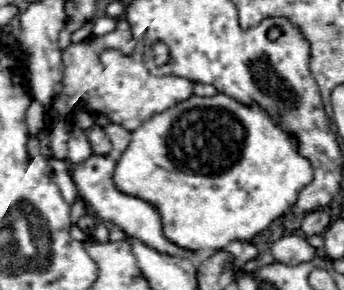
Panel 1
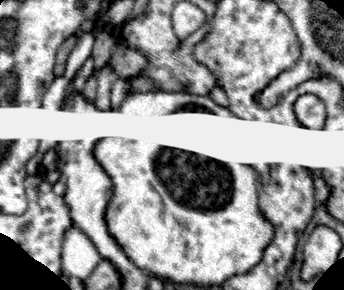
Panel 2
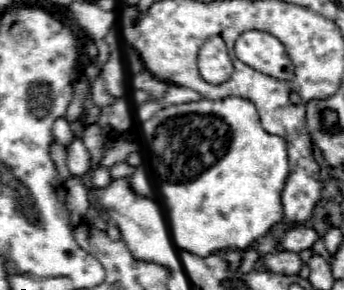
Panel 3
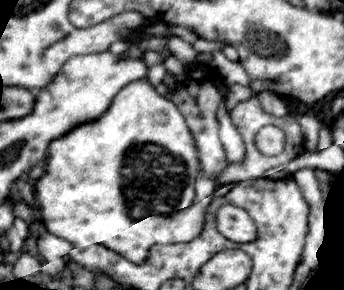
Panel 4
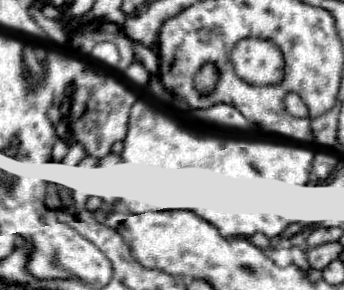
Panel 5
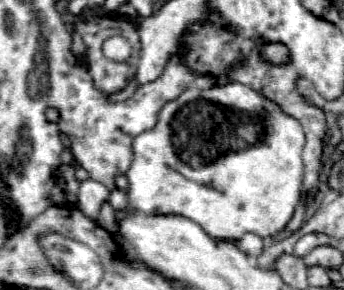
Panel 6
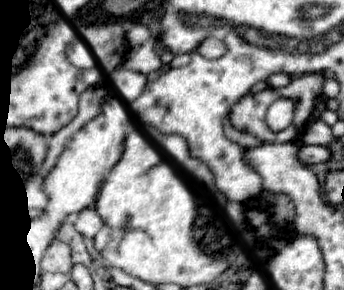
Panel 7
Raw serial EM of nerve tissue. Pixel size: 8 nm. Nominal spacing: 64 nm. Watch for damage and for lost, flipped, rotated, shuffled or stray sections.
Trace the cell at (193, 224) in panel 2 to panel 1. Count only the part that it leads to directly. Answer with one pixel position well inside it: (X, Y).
(219, 172)

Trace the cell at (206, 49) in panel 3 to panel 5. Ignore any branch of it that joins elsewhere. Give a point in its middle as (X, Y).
(206, 80)

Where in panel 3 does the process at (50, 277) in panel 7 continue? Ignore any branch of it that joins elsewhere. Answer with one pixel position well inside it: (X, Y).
(320, 275)

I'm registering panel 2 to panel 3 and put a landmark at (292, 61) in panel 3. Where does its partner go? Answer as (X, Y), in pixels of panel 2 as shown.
(326, 175)

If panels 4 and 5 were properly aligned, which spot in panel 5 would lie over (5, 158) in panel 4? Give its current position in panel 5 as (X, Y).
(259, 277)

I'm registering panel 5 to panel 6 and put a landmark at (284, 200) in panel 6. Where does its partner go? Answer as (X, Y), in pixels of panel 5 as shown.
(300, 165)

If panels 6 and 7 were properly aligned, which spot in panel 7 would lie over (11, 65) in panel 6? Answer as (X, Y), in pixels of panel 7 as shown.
(271, 11)

